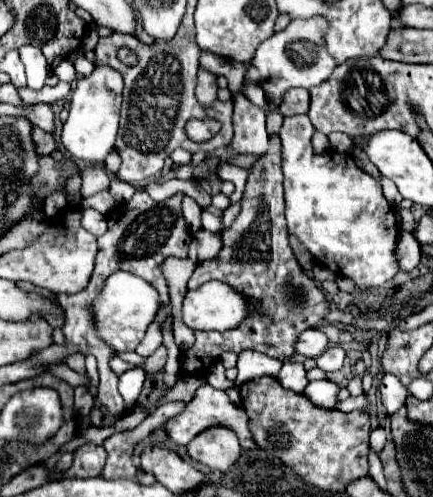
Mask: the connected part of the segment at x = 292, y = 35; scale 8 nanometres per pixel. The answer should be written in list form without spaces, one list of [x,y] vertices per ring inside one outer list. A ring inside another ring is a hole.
[[[311,18],[311,20],[293,20],[289,26],[265,42],[255,52],[253,66],[261,72],[261,76],[267,76],[261,80],[263,90],[271,96],[273,104],[279,106],[281,94],[289,88],[313,88],[325,82],[329,74],[335,68],[335,62],[325,54],[325,42],[321,42],[321,30],[325,30],[325,22],[321,18]]]

